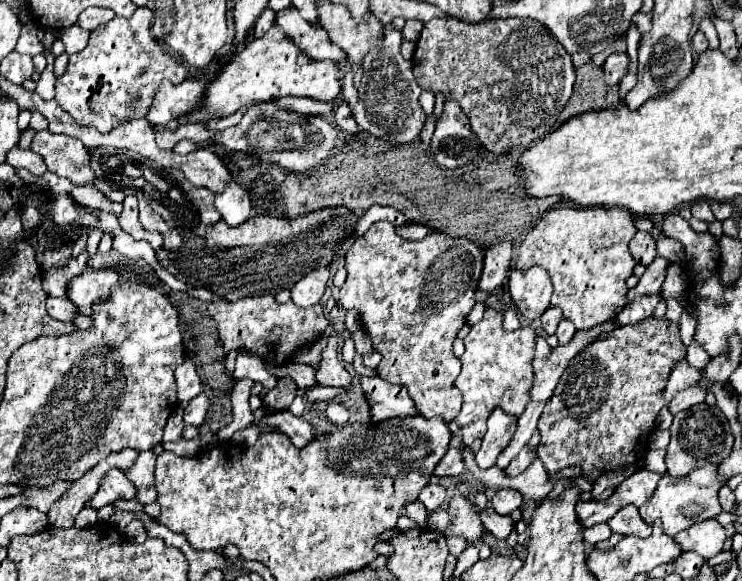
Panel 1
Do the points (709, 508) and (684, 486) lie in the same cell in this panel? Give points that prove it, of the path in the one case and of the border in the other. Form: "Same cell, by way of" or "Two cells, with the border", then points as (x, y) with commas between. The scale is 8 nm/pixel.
Same cell, by way of (699, 494)

